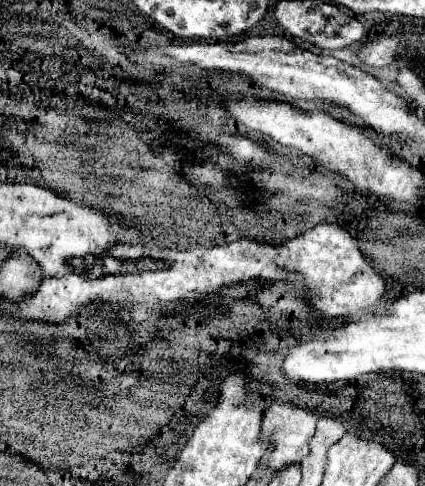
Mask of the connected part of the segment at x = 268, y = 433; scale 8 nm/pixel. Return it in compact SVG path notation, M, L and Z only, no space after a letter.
M273 403L273 407L269 407L265 411L265 419L263 419L263 435L275 443L275 453L269 459L269 469L281 469L283 465L291 465L301 461L307 453L309 453L309 441L315 435L315 425L319 421L319 415L313 409L305 409L305 407L297 407L291 403Z

